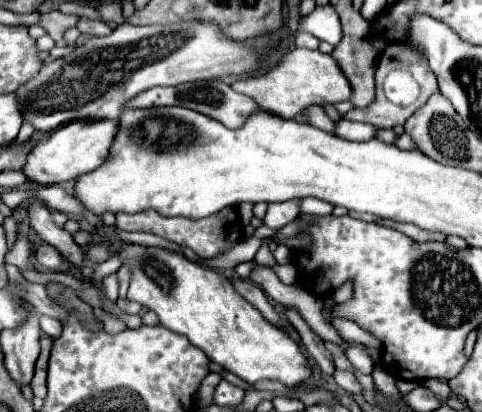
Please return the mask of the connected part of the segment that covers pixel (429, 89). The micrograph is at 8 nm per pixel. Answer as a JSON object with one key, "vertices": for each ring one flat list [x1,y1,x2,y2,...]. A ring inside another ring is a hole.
{"vertices":[[391,43,385,47,377,61,377,73,375,73,377,92,375,100,363,109,351,109,345,115,345,119,353,121,367,121,377,128,391,129,397,125,403,125,407,117,411,117,421,105,427,103,431,93,437,91,437,79,431,73,427,59,419,57,415,49,403,43]]}

